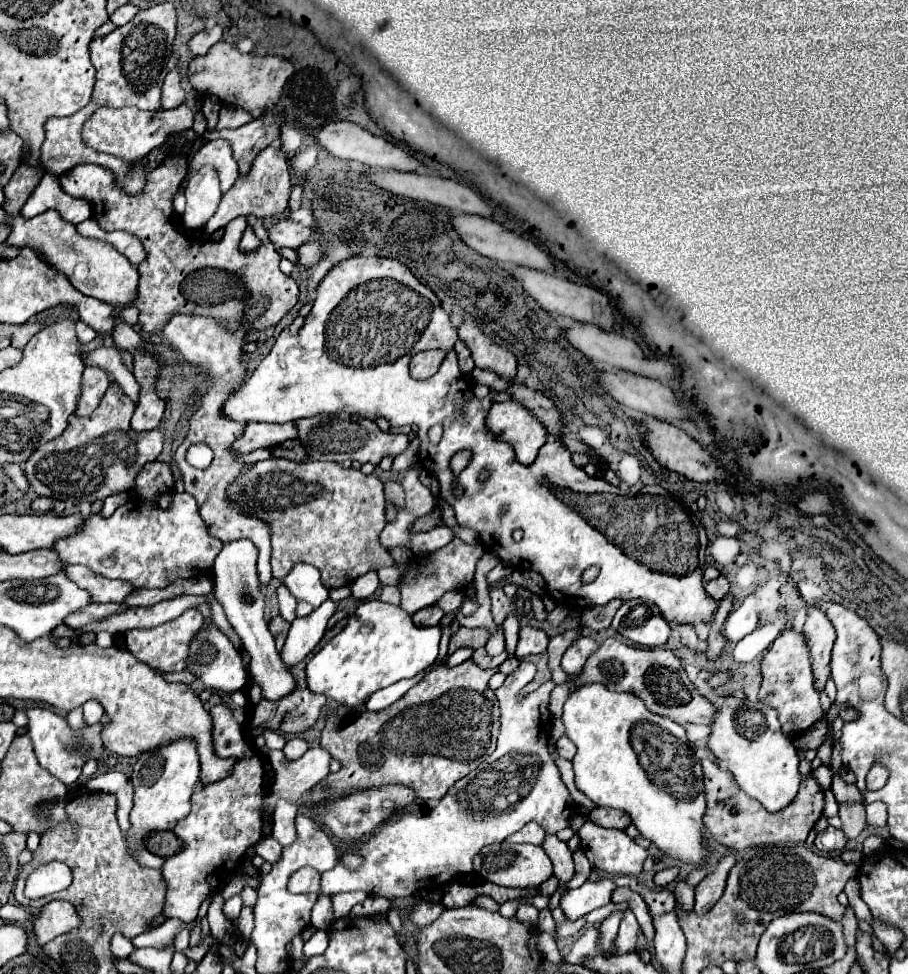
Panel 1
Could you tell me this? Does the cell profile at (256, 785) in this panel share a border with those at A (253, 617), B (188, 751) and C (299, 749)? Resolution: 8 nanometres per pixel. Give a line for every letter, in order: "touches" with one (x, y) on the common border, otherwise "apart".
A: apart
B: touches (190, 808)
C: apart

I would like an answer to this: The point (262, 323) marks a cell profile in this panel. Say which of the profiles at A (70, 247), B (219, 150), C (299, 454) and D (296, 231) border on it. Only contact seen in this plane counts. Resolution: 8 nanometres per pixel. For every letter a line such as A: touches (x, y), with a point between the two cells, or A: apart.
A: touches (137, 285)
B: touches (184, 176)
C: apart
D: touches (273, 244)

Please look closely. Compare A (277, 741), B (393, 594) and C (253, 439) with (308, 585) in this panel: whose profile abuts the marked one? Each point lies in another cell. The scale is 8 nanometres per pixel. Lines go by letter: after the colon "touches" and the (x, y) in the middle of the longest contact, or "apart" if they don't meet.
A: apart
B: apart
C: apart

